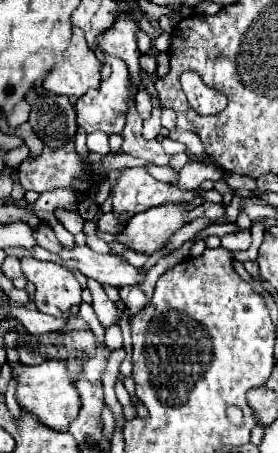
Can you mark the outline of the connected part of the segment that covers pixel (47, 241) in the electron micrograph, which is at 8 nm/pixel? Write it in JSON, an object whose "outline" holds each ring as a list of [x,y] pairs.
{"outline":[[[39,223],[39,227],[35,227],[35,239],[37,239],[37,245],[41,245],[43,249],[47,249],[51,253],[59,253],[59,249],[61,249],[61,243],[55,239],[53,229],[45,223]]]}

